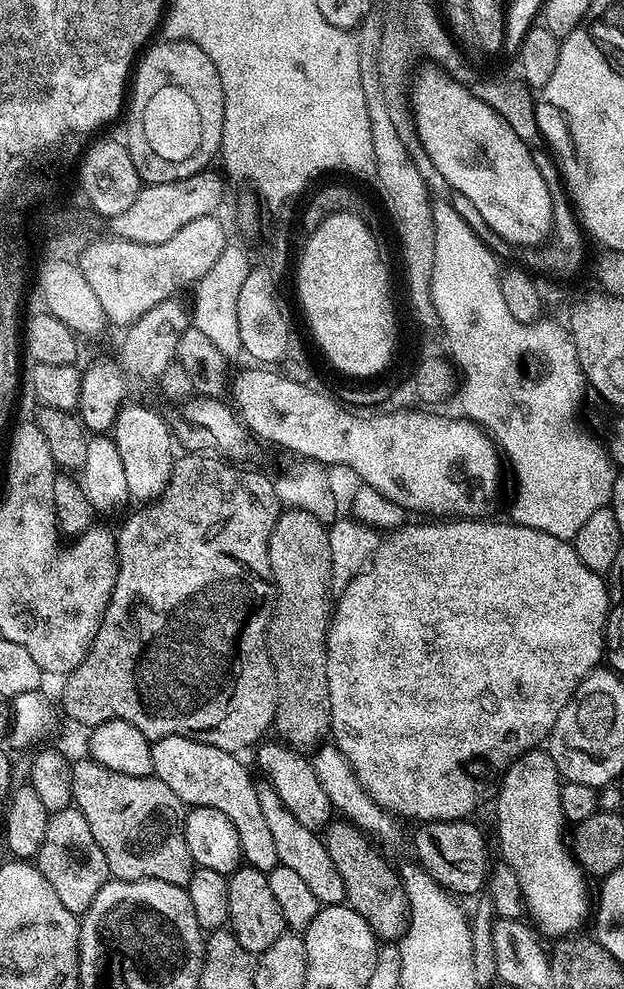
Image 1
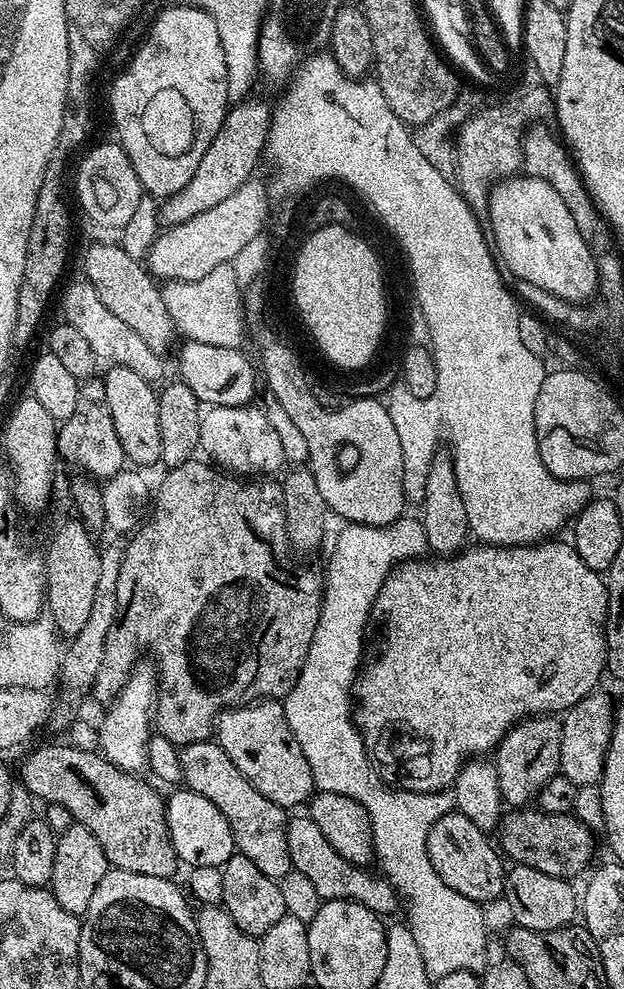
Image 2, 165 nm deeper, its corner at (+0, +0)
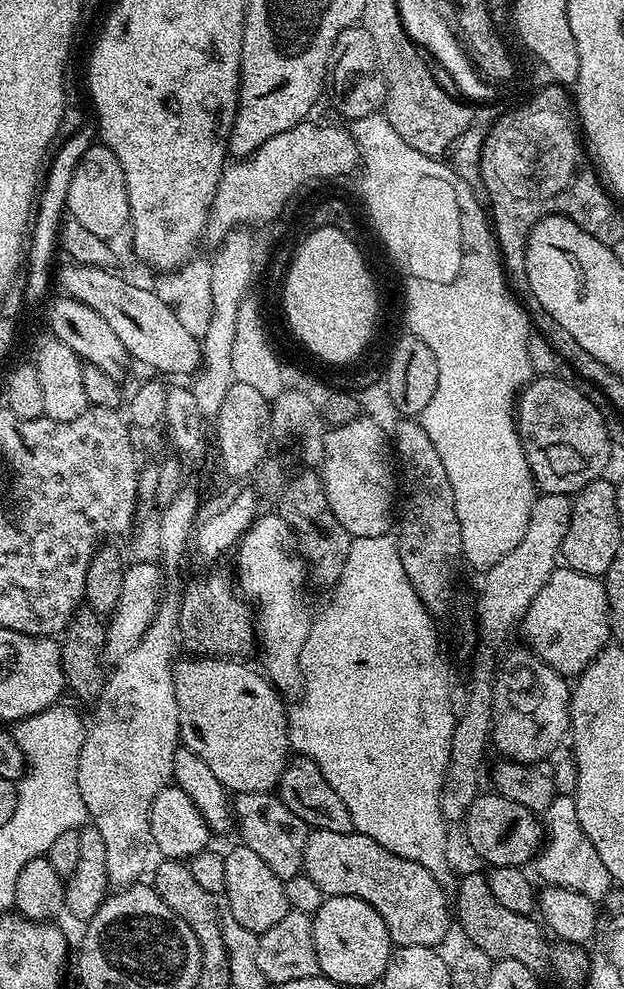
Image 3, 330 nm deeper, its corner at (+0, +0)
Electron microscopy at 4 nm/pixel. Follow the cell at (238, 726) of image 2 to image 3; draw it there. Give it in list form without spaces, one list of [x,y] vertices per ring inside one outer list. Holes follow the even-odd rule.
[[[198,656],[195,658],[177,659],[174,664],[172,677],[174,678],[174,686],[176,687],[176,697],[178,698],[178,726],[180,727],[180,742],[183,747],[194,750],[194,754],[198,754],[198,758],[202,758],[202,762],[206,762],[206,766],[210,766],[214,778],[218,778],[218,782],[222,782],[229,793],[237,792],[272,792],[279,785],[284,767],[290,759],[290,745],[288,743],[288,712],[286,711],[285,701],[282,699],[281,693],[277,692],[267,679],[259,671],[256,672],[246,665],[240,664],[236,658],[221,658],[218,656]]]

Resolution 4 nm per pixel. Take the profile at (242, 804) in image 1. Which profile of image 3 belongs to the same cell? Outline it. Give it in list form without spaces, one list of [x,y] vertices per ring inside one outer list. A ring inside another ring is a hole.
[[[272,792],[235,793],[234,824],[238,832],[240,828],[239,839],[242,843],[250,850],[254,850],[254,854],[259,854],[262,862],[266,862],[266,866],[270,866],[270,870],[274,870],[274,874],[278,874],[280,880],[286,881],[301,875],[304,867],[304,847],[310,828],[302,822],[302,818],[298,818],[298,814],[294,814],[294,810],[290,810],[290,806],[282,803],[279,795]]]

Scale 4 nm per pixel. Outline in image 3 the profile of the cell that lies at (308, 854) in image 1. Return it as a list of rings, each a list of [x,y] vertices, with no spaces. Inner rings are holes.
[[[312,828],[306,838],[302,872],[318,885],[325,897],[349,896],[374,906],[386,922],[393,945],[435,949],[448,932],[450,896],[444,893],[447,892],[445,885],[439,884],[426,866],[390,854],[390,850],[378,846],[374,838],[360,832]]]

